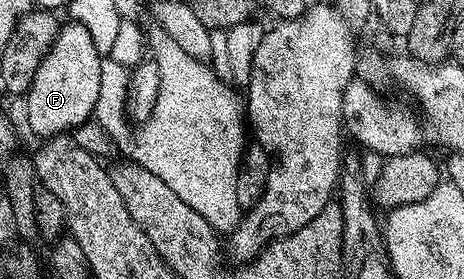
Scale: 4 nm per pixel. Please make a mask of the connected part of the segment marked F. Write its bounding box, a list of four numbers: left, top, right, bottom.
[25,22,103,139]

